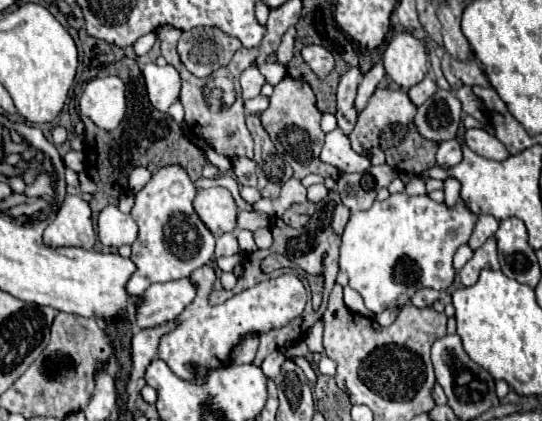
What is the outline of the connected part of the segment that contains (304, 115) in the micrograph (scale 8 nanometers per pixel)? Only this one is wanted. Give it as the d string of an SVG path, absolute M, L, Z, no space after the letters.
M289 75L284 77L275 87L270 97L270 106L266 112L258 114L262 126L272 138L276 150L284 156L284 160L292 166L294 178L302 180L306 174L314 172L320 176L338 176L338 170L330 164L320 162L320 150L324 146L324 132L320 128L320 112L316 107L316 96L306 82Z

